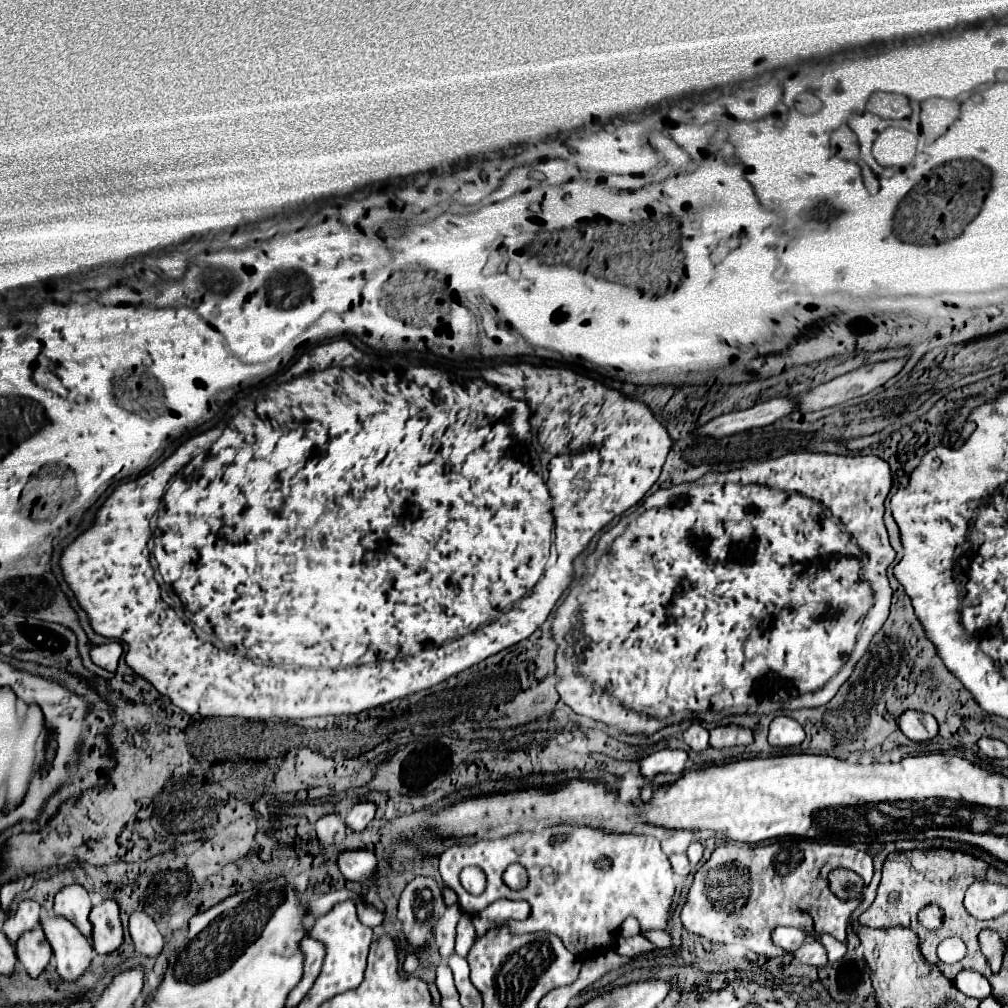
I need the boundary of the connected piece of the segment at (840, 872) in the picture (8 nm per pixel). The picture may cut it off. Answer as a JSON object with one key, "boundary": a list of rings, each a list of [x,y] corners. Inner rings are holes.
{"boundary":[[[835,869],[835,871],[829,875],[831,891],[833,891],[835,895],[841,895],[841,897],[845,897],[845,893],[847,893],[845,885],[851,883],[851,881],[853,881],[853,883],[863,883],[861,877],[859,877],[857,873],[849,871],[849,869]]]}

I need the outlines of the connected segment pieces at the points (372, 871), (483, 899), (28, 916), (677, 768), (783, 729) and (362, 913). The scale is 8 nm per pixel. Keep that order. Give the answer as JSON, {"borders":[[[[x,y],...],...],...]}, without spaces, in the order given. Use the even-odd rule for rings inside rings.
{"borders":[[[[345,851],[339,855],[339,867],[345,879],[357,881],[361,885],[375,885],[379,871],[379,861],[371,851]]],[[[555,825],[555,827],[545,827],[541,831],[521,831],[513,833],[509,837],[499,837],[499,839],[479,839],[469,845],[451,845],[439,855],[439,873],[443,879],[445,887],[451,887],[457,897],[459,897],[459,907],[467,915],[475,915],[487,905],[491,905],[497,899],[525,899],[529,901],[531,913],[528,919],[517,922],[508,920],[503,925],[508,926],[512,934],[523,935],[531,931],[547,931],[557,937],[561,937],[563,945],[581,961],[595,957],[601,951],[609,951],[615,945],[615,937],[619,933],[621,923],[627,917],[635,917],[641,925],[641,935],[653,929],[667,929],[669,917],[671,917],[671,903],[675,895],[675,881],[673,881],[673,871],[678,877],[686,877],[689,872],[689,860],[685,853],[674,854],[669,859],[663,853],[659,841],[649,835],[635,835],[635,833],[605,833],[603,829],[593,829],[587,825]],[[511,863],[519,863],[525,867],[529,883],[527,887],[515,891],[505,885],[503,873]],[[475,865],[483,869],[487,877],[487,887],[481,895],[471,895],[463,889],[459,881],[461,869]]],[[[21,901],[17,911],[7,917],[3,925],[3,933],[9,937],[9,941],[15,945],[17,939],[25,933],[31,931],[41,923],[41,905],[35,901]]],[[[663,749],[657,751],[639,763],[639,771],[645,779],[653,779],[661,773],[683,773],[683,765],[687,761],[687,753],[679,749]]],[[[775,717],[769,727],[771,747],[793,747],[805,739],[803,727],[791,717]]],[[[357,899],[355,903],[357,903],[359,919],[361,919],[365,925],[369,925],[369,927],[377,927],[377,925],[381,925],[381,923],[383,923],[385,913],[379,913],[373,905],[369,905],[369,903],[361,901],[361,899]]]]}

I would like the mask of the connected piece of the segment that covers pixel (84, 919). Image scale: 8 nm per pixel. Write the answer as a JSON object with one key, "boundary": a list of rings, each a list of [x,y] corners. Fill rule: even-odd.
{"boundary":[[[69,885],[55,895],[55,915],[69,919],[85,937],[91,937],[91,909],[91,897],[81,885]]]}

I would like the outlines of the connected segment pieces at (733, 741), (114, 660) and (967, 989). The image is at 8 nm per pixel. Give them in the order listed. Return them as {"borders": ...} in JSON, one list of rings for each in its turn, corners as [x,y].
{"borders":[[[[715,727],[711,731],[711,741],[709,745],[713,749],[725,749],[725,747],[735,747],[735,745],[751,745],[753,743],[753,733],[745,727]]],[[[113,641],[113,643],[93,647],[91,649],[91,659],[93,659],[93,663],[97,663],[99,667],[103,667],[107,671],[115,671],[121,653],[123,653],[123,645]]],[[[961,971],[957,975],[957,981],[955,981],[955,987],[969,995],[969,997],[975,997],[975,999],[983,999],[987,995],[991,995],[991,987],[989,987],[989,981],[979,975],[979,973],[973,973],[973,971]]]]}

